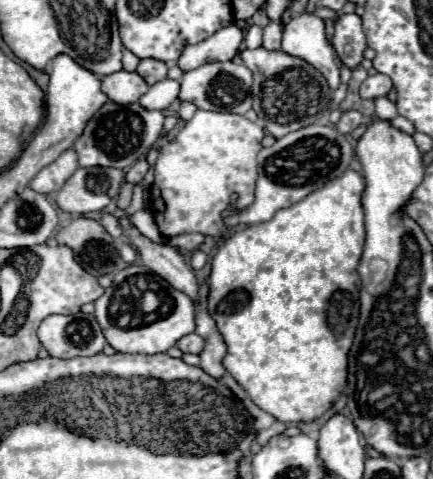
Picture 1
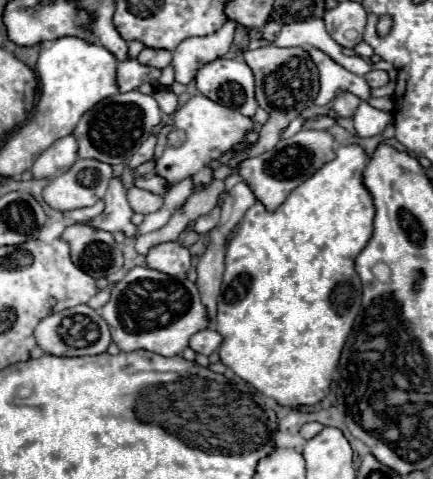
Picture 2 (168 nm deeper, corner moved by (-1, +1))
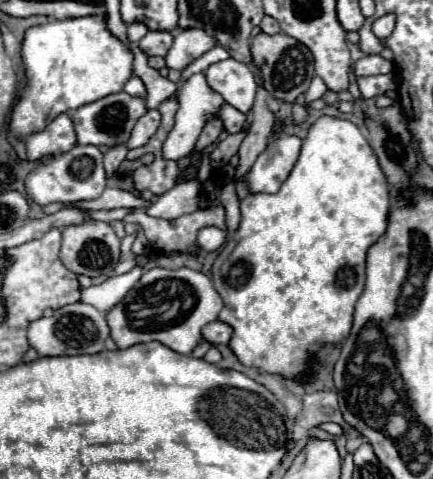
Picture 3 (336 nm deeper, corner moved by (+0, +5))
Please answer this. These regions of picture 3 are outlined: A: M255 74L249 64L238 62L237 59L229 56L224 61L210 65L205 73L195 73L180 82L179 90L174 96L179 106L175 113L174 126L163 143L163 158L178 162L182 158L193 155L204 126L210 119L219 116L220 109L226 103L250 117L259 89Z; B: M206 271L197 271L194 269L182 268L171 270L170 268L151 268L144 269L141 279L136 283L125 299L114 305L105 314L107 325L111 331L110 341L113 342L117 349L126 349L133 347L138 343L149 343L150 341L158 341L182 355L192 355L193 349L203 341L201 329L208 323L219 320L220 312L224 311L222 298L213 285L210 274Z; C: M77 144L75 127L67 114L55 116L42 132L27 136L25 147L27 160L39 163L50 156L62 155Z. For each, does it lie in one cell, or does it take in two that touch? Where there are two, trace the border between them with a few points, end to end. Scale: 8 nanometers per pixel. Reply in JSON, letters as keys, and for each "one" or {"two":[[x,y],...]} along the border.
{"A":{"two":[[205,73],[205,81],[226,102]]},"B":"one","C":"one"}

